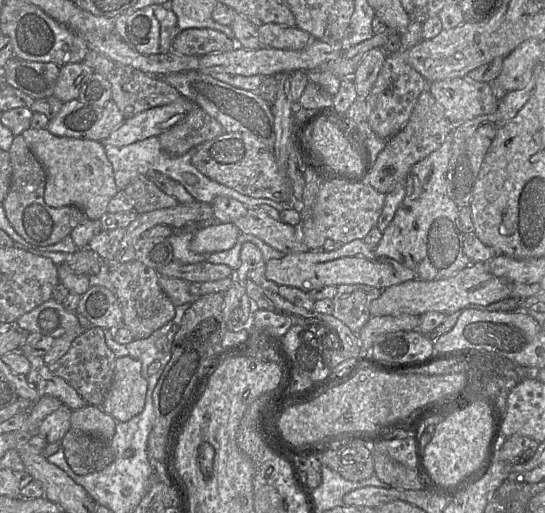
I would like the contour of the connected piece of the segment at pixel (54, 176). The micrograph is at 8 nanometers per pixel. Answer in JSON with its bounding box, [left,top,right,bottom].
[21,128,119,220]

